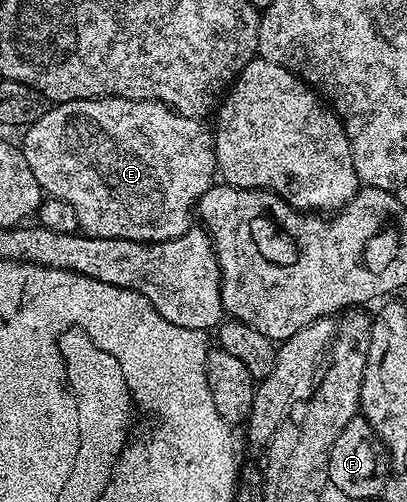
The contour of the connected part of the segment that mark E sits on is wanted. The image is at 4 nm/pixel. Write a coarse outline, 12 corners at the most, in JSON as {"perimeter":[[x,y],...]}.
{"perimeter":[[75,99],[23,128],[83,234],[165,243],[217,178],[207,122]]}

